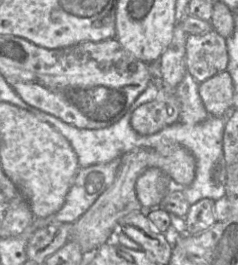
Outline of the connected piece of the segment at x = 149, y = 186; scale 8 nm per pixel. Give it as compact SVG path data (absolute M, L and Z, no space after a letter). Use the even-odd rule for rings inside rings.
M156 167L146 169L137 179L135 190L143 210L159 208L164 196L173 188L171 178Z

